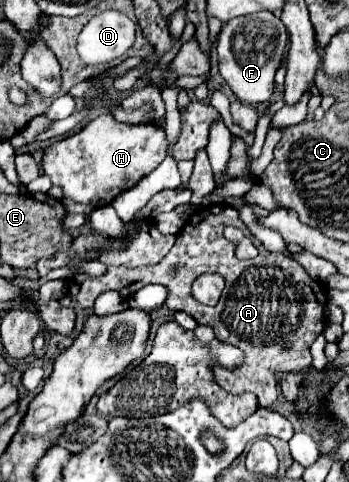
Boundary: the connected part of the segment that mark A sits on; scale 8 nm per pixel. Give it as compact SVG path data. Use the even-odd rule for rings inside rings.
M226 203L200 207L190 215L186 225L178 233L172 251L160 263L138 269L118 265L108 267L108 271L100 277L84 275L74 299L80 307L92 307L94 299L104 291L118 291L122 295L126 291L130 297L142 285L166 285L168 309L184 311L198 323L210 325L220 341L228 341L246 353L244 365L236 371L228 371L218 365L214 367L218 383L222 383L222 387L234 395L252 391L258 397L260 407L272 407L272 403L280 395L280 377L286 373L302 373L312 367L310 345L328 325L326 285L312 279L306 269L298 265L298 261L284 257L282 253L266 251L264 245L246 227L244 233L252 239L260 253L254 259L238 259L232 251L232 243L222 235L222 229L226 225L244 227L240 221L240 213L234 207ZM174 265L180 265L180 269L172 271ZM198 273L220 273L226 279L226 287L216 307L194 301L192 283L196 281Z

